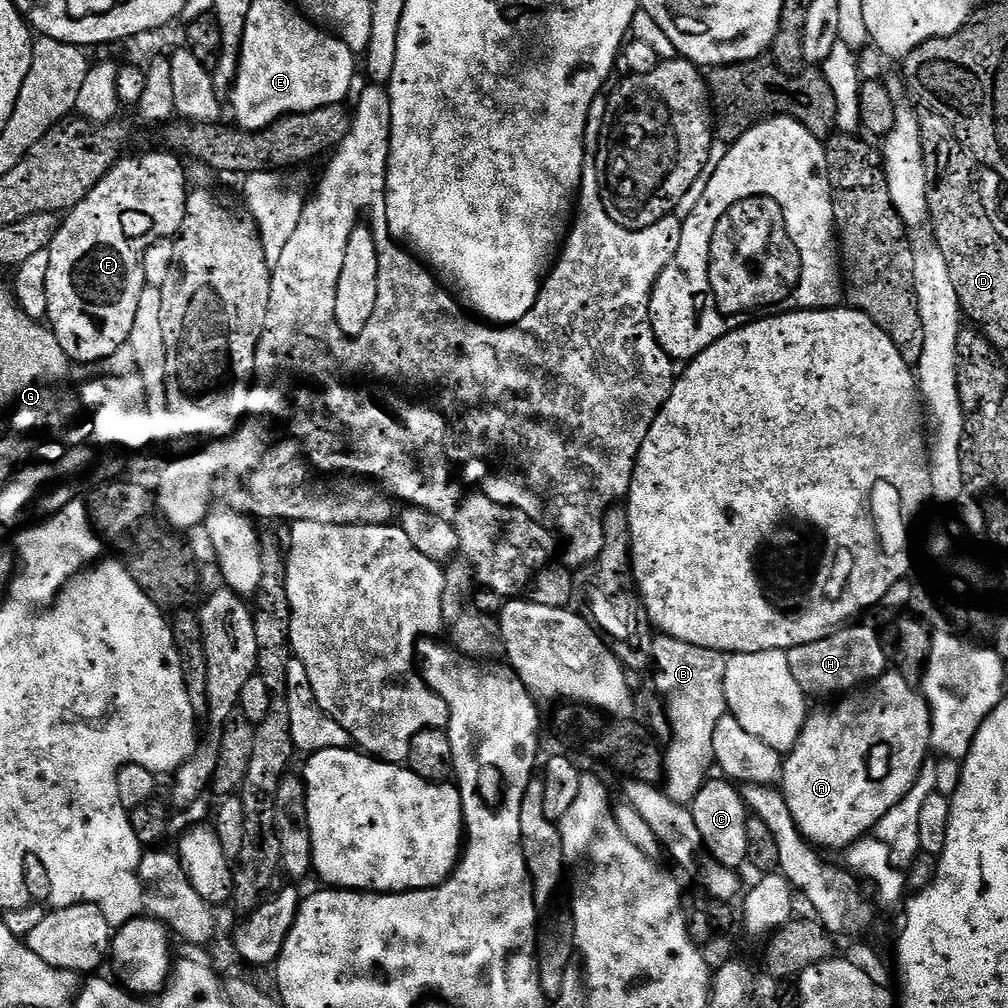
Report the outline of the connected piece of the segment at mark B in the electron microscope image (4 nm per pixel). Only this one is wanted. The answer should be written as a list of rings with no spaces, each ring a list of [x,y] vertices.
[[[657,635],[652,642],[652,662],[656,672],[656,688],[659,699],[668,716],[668,731],[672,745],[664,752],[664,782],[662,790],[675,804],[691,805],[692,799],[702,790],[702,786],[710,779],[711,768],[714,768],[714,730],[716,724],[728,712],[726,702],[726,662],[728,656],[718,650],[706,650],[702,646],[690,646],[690,642],[682,642],[673,636]]]

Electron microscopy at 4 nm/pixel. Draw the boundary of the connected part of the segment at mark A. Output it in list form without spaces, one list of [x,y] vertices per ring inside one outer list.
[[[899,670],[885,672],[868,690],[865,696],[852,694],[841,699],[837,708],[828,708],[825,712],[813,711],[798,742],[784,760],[782,791],[790,806],[790,814],[800,835],[817,849],[847,850],[865,839],[882,817],[894,810],[902,798],[906,798],[929,759],[932,712],[923,695],[906,682]]]

